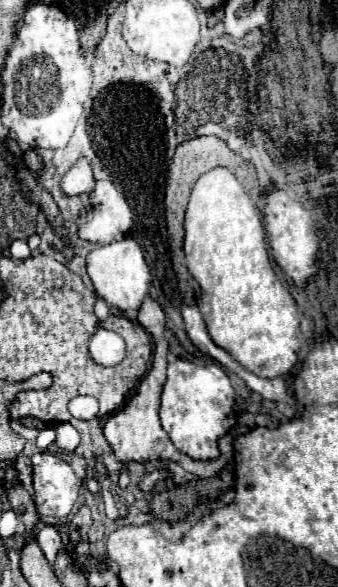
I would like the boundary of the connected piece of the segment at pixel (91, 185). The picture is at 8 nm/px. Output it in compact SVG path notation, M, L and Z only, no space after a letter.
M81 156L61 178L61 192L69 198L79 194L91 194L95 190L97 178L95 178L95 166L89 158Z

